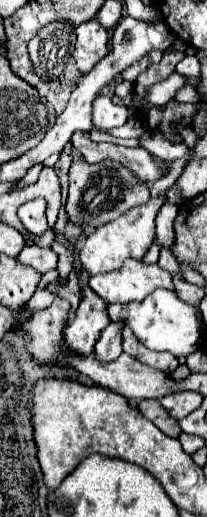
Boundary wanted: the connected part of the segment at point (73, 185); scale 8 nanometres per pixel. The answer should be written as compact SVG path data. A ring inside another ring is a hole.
M75 154L73 164L69 168L69 200L67 214L69 222L79 226L83 234L93 234L99 226L113 222L119 214L125 214L133 206L145 204L149 198L147 182L139 182L135 174L115 160L103 160L97 164L89 164L83 154Z

